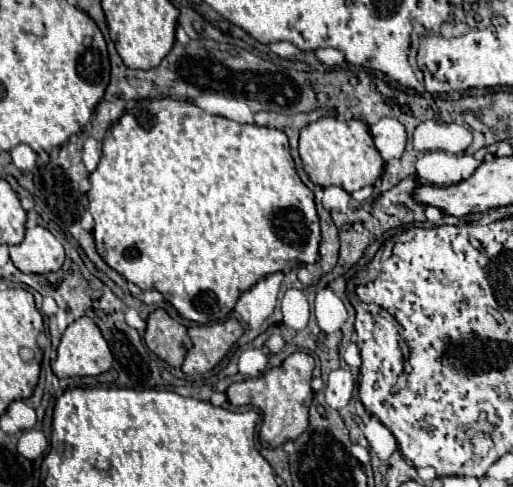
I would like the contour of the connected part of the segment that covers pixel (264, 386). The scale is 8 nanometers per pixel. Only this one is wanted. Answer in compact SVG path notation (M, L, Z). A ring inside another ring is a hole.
M295 352L283 360L281 366L267 370L259 378L235 382L227 388L227 398L233 406L255 406L263 412L263 424L259 430L259 440L267 448L283 446L287 440L295 440L301 436L309 426L309 406L313 400L311 390L311 374L313 374L315 360L309 354Z

